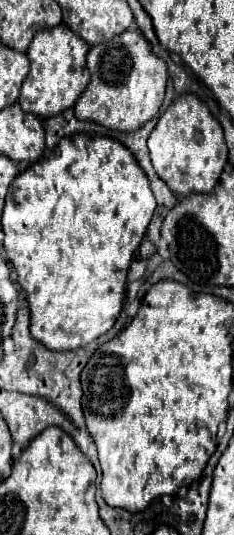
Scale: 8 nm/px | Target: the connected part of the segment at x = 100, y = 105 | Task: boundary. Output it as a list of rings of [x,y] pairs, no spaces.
[[[126,30],[108,42],[92,46],[86,60],[90,84],[74,104],[78,120],[92,120],[118,132],[132,132],[160,112],[168,80],[166,62],[152,54],[138,30]]]

